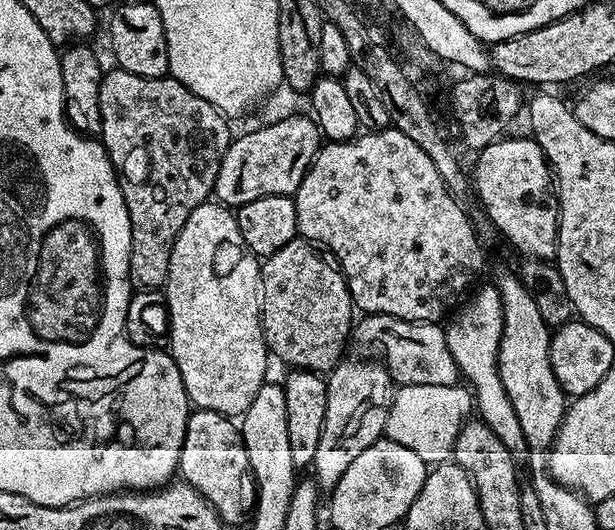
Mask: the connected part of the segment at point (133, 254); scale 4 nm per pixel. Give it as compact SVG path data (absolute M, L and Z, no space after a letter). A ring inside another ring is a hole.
M119 69L105 70L104 80L100 86L100 108L102 109L102 125L99 138L116 171L116 179L120 183L122 197L126 201L126 213L130 213L130 273L128 275L137 288L163 288L168 282L170 253L174 249L174 241L178 237L178 233L182 233L182 225L186 225L186 217L190 217L190 213L194 213L194 209L198 209L198 205L209 202L210 196L215 192L218 169L222 165L222 157L226 153L226 149L232 143L234 131L228 128L229 120L217 107L210 105L210 101L202 101L202 97L198 97L198 93L190 93L190 89L186 89L186 85L182 85L171 77L151 79L150 77L138 77L134 73Z

